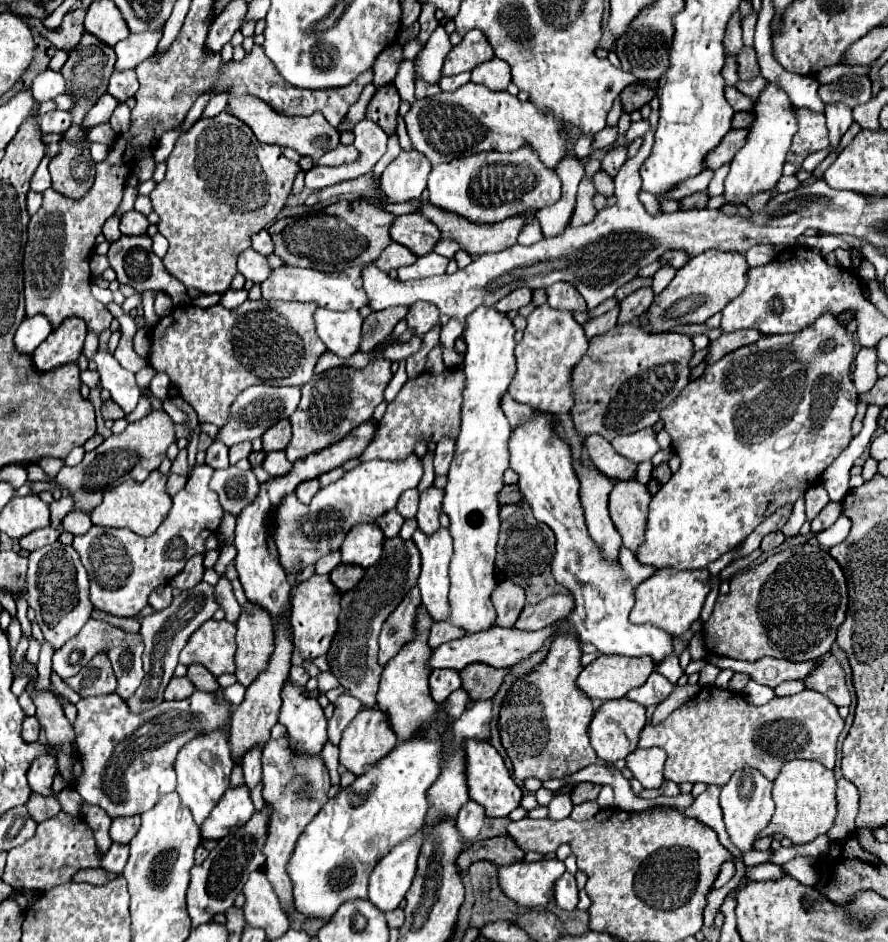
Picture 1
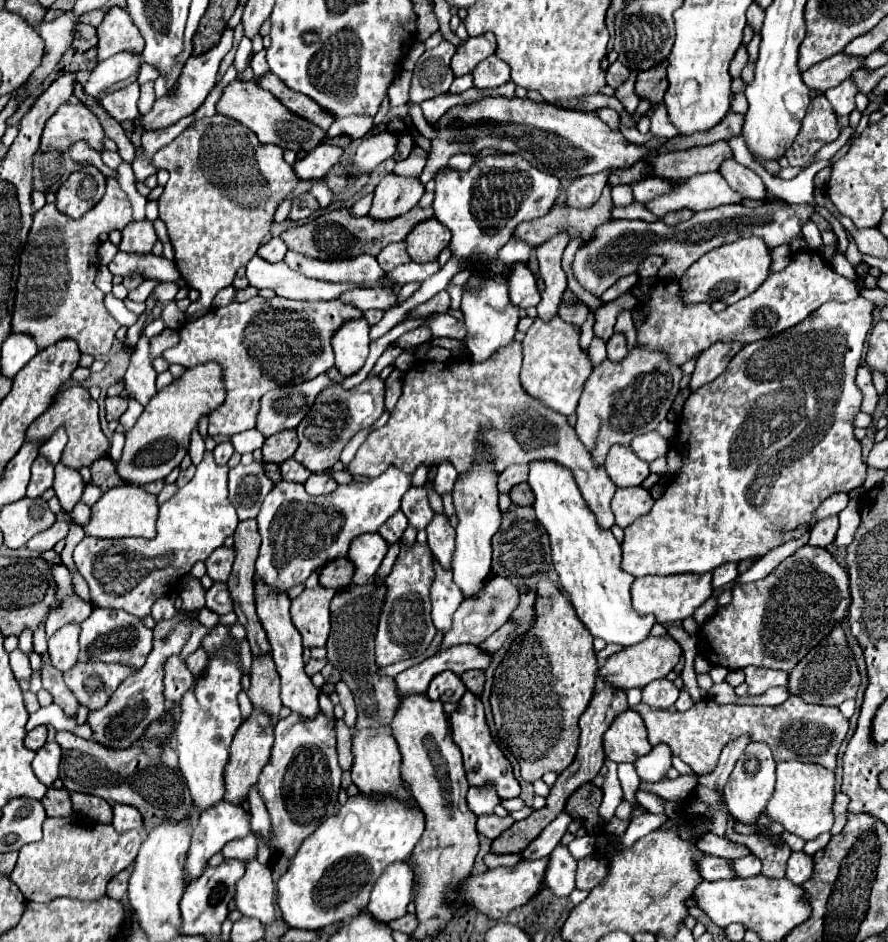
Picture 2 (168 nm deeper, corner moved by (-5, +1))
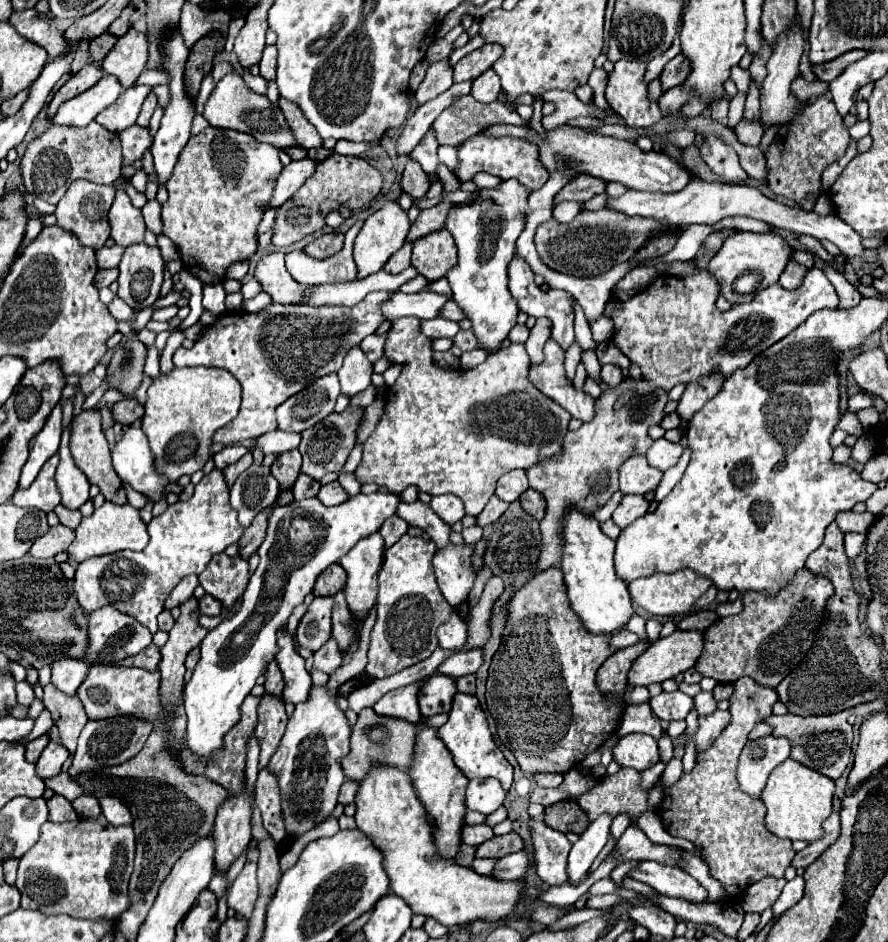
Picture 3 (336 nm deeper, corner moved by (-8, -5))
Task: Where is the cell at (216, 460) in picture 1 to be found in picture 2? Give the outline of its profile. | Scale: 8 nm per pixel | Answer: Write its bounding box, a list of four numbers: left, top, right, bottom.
[213,442,233,466]

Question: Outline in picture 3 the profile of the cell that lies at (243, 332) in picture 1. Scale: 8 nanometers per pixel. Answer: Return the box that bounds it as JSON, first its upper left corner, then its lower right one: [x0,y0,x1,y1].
[174,292,392,444]

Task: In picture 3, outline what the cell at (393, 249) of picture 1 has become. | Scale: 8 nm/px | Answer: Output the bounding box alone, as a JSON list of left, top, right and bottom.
[384,242,412,274]

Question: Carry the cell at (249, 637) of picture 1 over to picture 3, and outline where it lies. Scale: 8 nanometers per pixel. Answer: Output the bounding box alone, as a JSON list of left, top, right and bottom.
[256,696,286,768]

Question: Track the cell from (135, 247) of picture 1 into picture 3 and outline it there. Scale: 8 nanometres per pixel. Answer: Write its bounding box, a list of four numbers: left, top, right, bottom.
[94,268,118,290]

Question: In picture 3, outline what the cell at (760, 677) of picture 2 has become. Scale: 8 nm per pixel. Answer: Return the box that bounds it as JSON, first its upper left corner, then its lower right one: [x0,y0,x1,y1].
[658,676,796,900]

